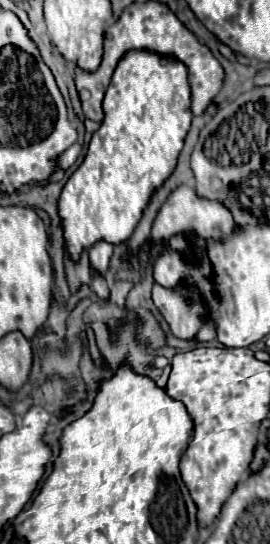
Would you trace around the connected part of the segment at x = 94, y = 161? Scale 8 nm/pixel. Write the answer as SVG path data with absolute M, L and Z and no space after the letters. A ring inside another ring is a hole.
M132 50L118 62L118 68L106 90L102 108L104 122L94 132L84 162L68 178L58 200L58 216L64 232L64 244L74 262L78 262L82 252L98 240L106 240L114 246L126 242L136 228L152 192L172 174L192 122L188 70L176 58L158 56L146 50Z

